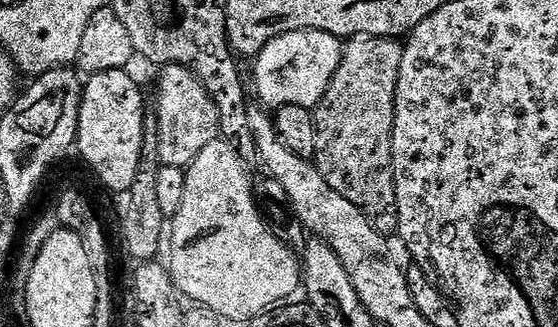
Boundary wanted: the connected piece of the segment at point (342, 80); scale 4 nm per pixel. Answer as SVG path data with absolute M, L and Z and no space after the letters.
M362 35L351 38L343 48L343 59L322 101L313 112L317 137L313 162L335 192L342 194L342 197L374 220L377 228L387 231L392 227L394 229L398 221L396 183L393 181L392 169L392 139L403 44L395 38Z

